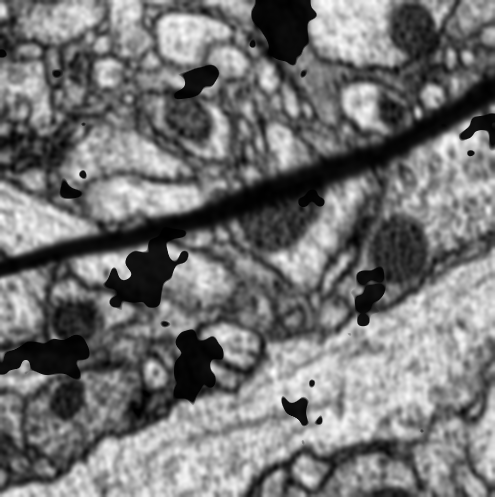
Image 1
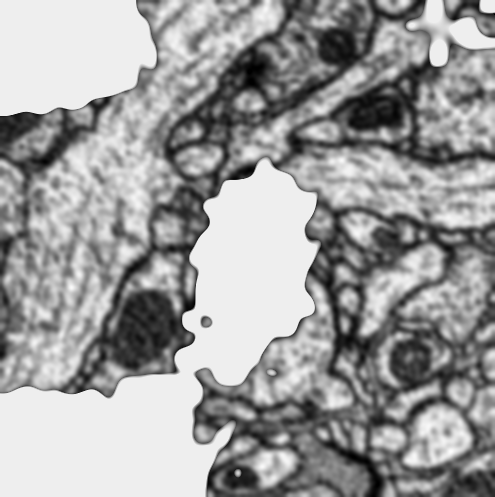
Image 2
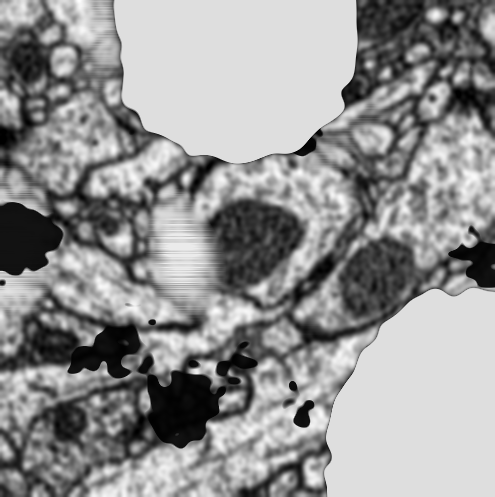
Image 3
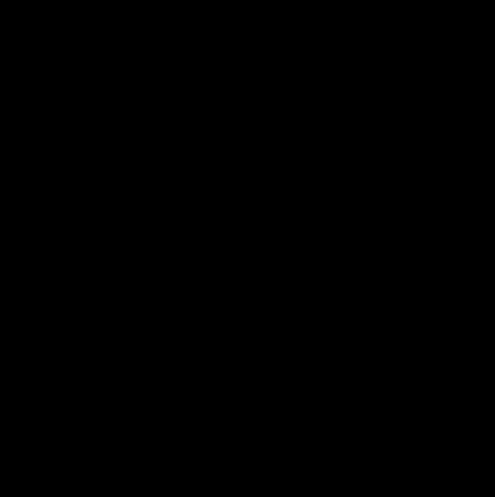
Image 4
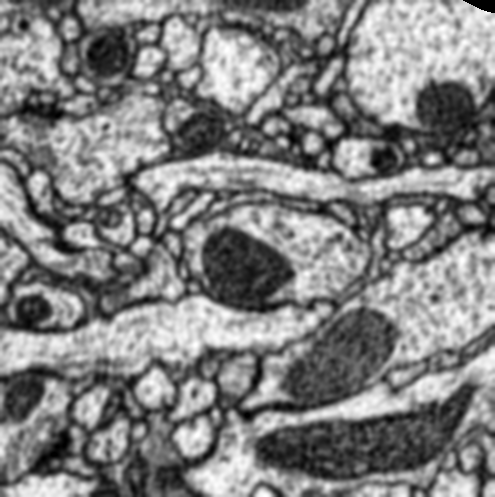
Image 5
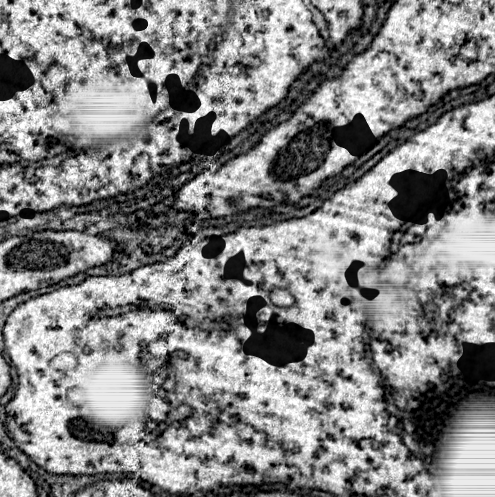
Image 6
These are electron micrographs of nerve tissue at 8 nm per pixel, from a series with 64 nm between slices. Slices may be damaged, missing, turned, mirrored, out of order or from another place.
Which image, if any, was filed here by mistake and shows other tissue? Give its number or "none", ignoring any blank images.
6

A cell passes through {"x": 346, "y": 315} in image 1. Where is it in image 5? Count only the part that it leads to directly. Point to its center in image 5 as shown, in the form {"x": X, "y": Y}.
{"x": 236, "y": 377}

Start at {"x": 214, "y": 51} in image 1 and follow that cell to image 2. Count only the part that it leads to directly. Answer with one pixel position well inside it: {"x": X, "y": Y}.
{"x": 389, "y": 437}

